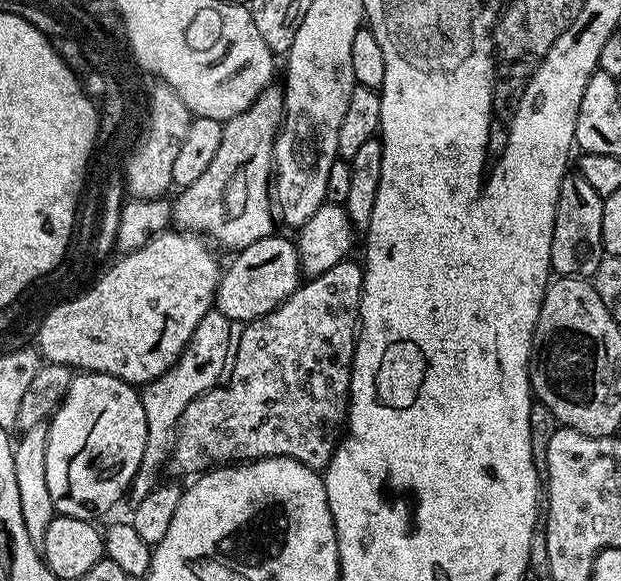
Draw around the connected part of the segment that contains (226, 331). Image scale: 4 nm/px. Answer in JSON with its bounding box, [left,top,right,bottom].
[127,309,233,507]

